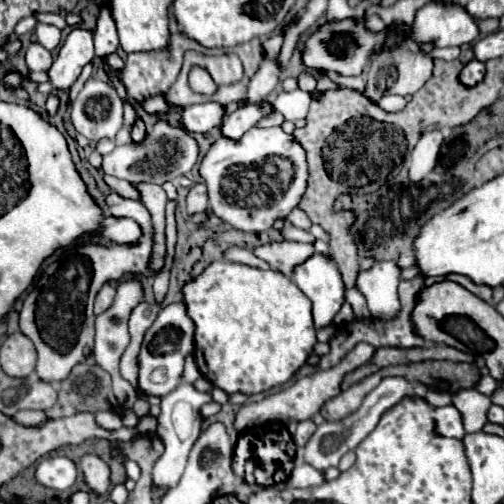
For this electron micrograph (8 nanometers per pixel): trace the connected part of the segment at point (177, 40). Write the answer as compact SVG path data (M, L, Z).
M175 34L171 36L169 40L169 46L171 46L171 52L163 52L163 50L153 50L153 52L131 52L125 60L125 68L119 72L119 80L123 82L125 90L127 90L127 96L129 100L135 100L135 102L141 102L145 100L147 96L153 96L153 94L165 94L169 90L169 86L173 84L173 80L177 78L179 70L181 70L181 64L183 64L183 54L187 50L197 50L201 54L221 54L223 50L207 50L203 46L199 46L197 42L185 38L183 34Z

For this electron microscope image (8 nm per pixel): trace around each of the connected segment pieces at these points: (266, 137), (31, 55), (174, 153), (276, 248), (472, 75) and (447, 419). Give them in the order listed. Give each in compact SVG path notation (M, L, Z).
M251 128L237 142L219 136L211 150L205 154L199 172L205 178L211 210L223 222L231 224L241 232L269 230L277 218L285 218L299 204L307 188L305 150L291 138L291 134L285 134L281 128Z
M31 44L27 48L27 54L25 54L25 60L27 60L27 66L31 72L45 72L49 66L51 66L51 52L47 52L41 44Z
M159 120L151 132L147 132L147 138L143 144L125 144L117 146L111 154L103 156L103 172L123 178L127 182L153 182L163 184L167 180L179 178L187 174L197 162L197 142L191 138L189 132L185 132L181 126L171 126L163 120Z
M283 240L283 242L271 242L271 244L257 246L257 248L253 248L253 254L257 258L265 260L273 270L279 270L285 276L291 276L293 268L297 264L305 262L313 254L313 246L311 244Z
M471 60L461 72L461 82L465 86L475 86L483 80L483 76L485 76L485 64L479 60Z
M449 404L449 406L435 408L433 420L435 420L435 434L445 436L445 438L457 438L457 440L461 440L465 436L465 430L461 424L461 414L457 412L455 406Z

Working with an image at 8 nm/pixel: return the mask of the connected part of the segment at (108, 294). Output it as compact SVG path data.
M105 284L105 286L99 290L99 294L97 294L97 300L95 300L95 314L101 314L101 312L109 310L111 304L113 304L113 296L115 296L115 288L109 286L109 284Z

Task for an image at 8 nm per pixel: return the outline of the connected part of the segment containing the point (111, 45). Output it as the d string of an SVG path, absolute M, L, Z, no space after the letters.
M109 4L101 6L101 10L99 10L93 42L95 42L95 56L99 56L99 58L105 58L105 56L113 54L119 48L117 28L113 24L113 16L109 12Z

